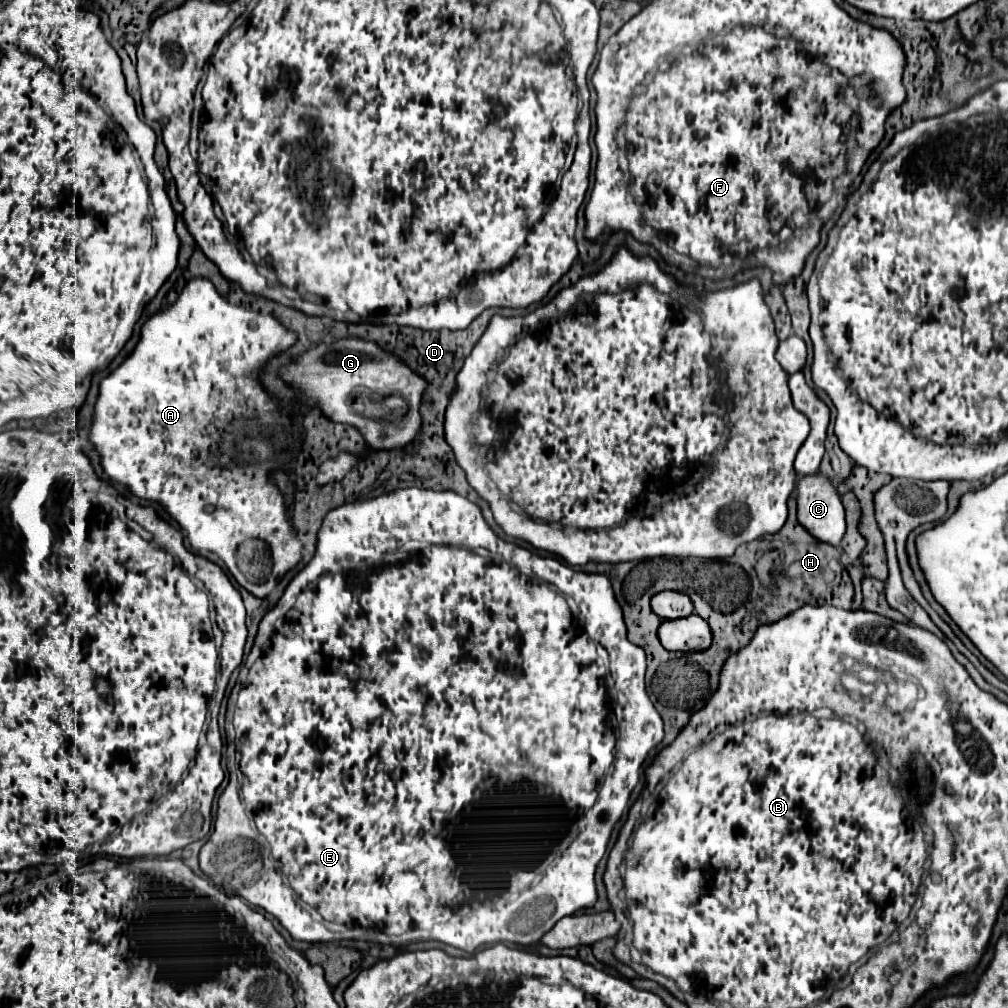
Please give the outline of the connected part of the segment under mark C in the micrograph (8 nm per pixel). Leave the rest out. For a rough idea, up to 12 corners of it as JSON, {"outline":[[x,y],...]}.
{"outline":[[802,476],[798,522],[838,546],[844,508],[830,478]]}

